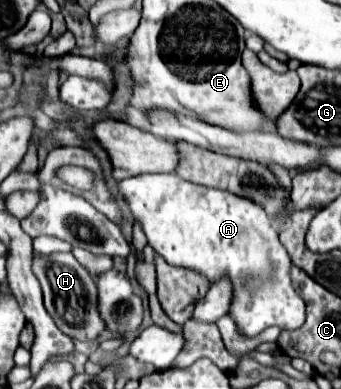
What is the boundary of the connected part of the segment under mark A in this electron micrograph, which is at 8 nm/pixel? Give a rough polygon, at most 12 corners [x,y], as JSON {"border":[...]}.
{"border":[[176,173],[120,193],[170,265],[232,283],[240,335],[305,302],[264,209]]}

